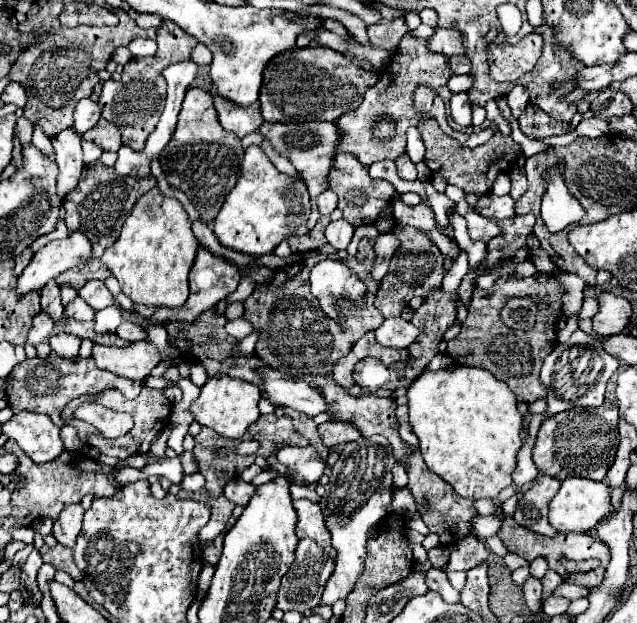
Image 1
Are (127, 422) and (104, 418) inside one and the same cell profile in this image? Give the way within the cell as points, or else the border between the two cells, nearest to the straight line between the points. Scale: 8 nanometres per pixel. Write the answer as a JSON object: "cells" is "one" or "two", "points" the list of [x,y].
{"cells":"one","points":[[115,423]]}

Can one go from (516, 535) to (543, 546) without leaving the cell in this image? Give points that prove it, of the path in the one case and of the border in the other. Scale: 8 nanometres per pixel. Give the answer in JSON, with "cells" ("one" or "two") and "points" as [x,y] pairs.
{"cells":"one","points":[[535,550]]}

